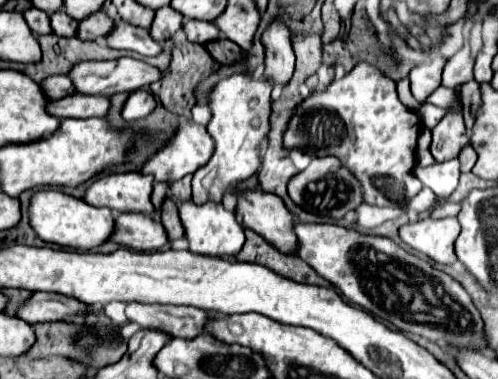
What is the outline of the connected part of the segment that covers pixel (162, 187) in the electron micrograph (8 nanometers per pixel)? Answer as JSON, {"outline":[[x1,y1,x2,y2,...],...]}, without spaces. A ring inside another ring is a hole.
{"outline":[[155,183,153,195,151,195,151,201,155,205,155,213,161,213,161,205,163,205,163,199,167,197,167,193,169,193,169,185,167,183]]}

